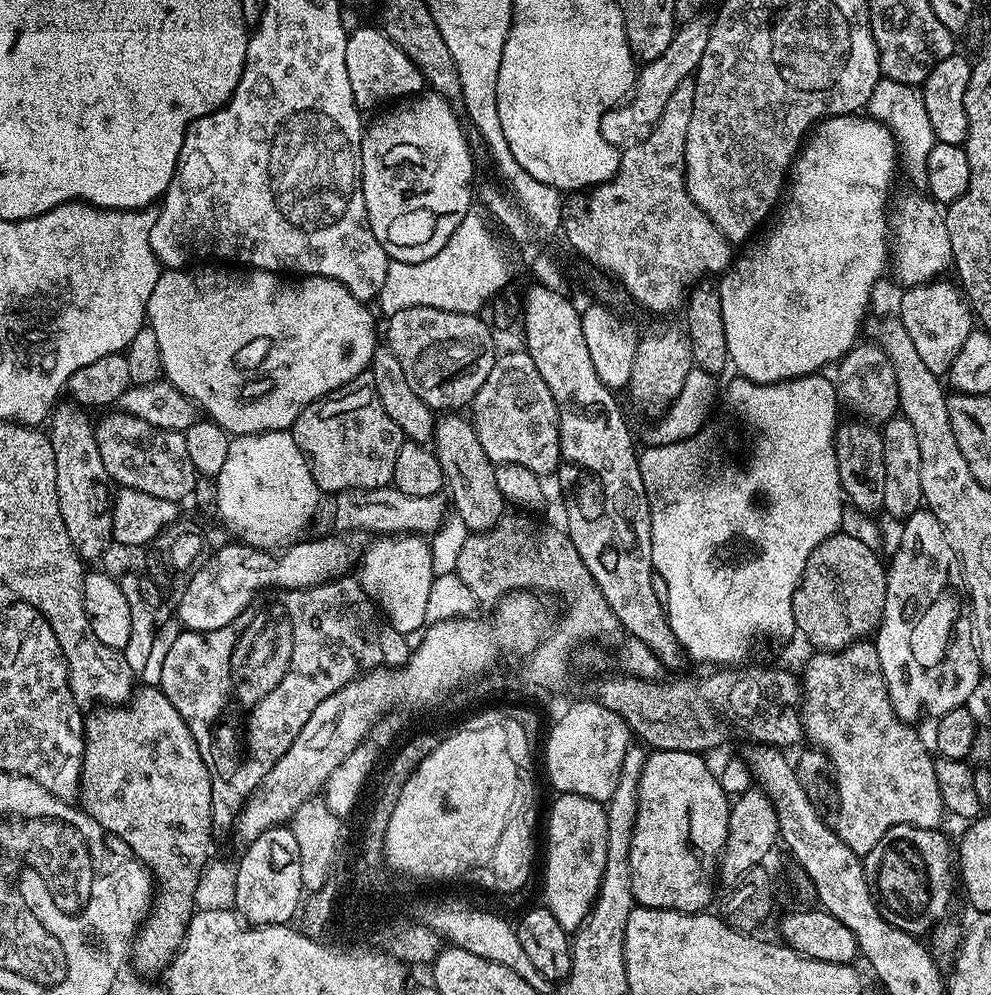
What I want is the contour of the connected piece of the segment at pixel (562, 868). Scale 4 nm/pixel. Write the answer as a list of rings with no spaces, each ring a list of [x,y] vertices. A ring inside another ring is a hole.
[[[559,793],[555,797],[552,809],[548,812],[548,853],[544,856],[544,900],[543,903],[558,918],[566,929],[575,930],[587,918],[592,903],[602,882],[602,870],[606,870],[606,818],[605,805],[598,800],[591,800],[582,794]]]

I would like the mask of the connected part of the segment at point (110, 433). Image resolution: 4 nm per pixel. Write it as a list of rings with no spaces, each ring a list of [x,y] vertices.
[[[123,410],[108,413],[109,416],[95,421],[94,431],[98,454],[102,454],[102,466],[106,466],[109,481],[117,480],[120,488],[142,490],[142,494],[177,502],[183,502],[195,493],[198,473],[194,462],[190,462],[183,432],[155,428],[150,422]]]

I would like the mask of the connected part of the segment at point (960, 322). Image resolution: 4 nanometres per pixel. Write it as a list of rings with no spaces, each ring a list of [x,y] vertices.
[[[937,278],[928,284],[915,284],[903,293],[898,311],[898,319],[906,326],[906,334],[914,341],[922,363],[939,377],[948,373],[954,358],[958,358],[958,350],[962,350],[962,342],[974,331],[974,313],[963,291],[946,281]]]

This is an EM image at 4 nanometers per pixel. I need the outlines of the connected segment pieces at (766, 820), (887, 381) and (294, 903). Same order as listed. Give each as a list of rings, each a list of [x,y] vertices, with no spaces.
[[[751,786],[740,797],[733,799],[730,804],[730,822],[728,823],[728,837],[724,849],[720,852],[718,865],[718,880],[722,885],[735,885],[747,874],[752,867],[765,863],[772,852],[772,847],[780,840],[780,823],[776,807],[772,800],[764,793],[763,788]]]
[[[875,342],[857,343],[835,365],[834,383],[836,399],[849,408],[853,417],[867,420],[868,423],[883,426],[890,417],[897,415],[900,399],[898,398],[898,378],[894,378],[894,366],[890,358]]]
[[[291,827],[267,828],[243,849],[240,865],[235,865],[236,889],[234,890],[235,911],[249,925],[288,924],[291,916],[297,915],[301,907],[302,870],[298,862],[298,842]]]

